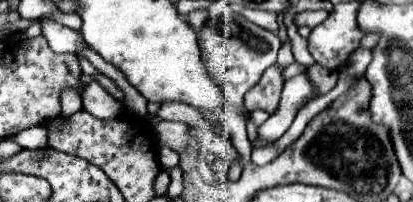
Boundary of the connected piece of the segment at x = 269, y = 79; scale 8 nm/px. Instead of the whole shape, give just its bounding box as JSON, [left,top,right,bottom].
[245,64,283,112]

